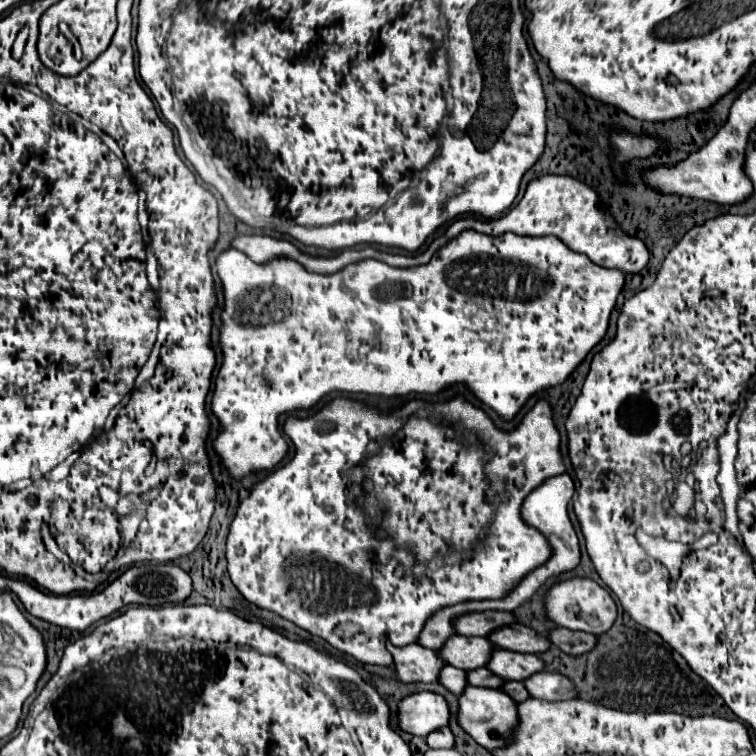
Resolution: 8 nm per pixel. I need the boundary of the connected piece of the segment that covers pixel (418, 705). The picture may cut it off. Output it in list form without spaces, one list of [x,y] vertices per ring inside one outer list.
[[[418,692],[404,698],[398,706],[398,724],[402,730],[428,736],[430,732],[448,726],[450,706],[442,694]]]

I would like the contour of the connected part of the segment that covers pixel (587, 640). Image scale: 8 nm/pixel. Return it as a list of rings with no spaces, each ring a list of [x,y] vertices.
[[[556,628],[548,632],[550,642],[560,648],[562,652],[568,652],[572,656],[590,652],[596,646],[596,634],[588,632],[578,632],[578,630],[566,630],[566,628]]]

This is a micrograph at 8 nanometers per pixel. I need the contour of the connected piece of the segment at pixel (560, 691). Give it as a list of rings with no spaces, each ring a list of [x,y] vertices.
[[[540,672],[530,676],[524,684],[534,698],[542,700],[572,700],[578,696],[574,682],[568,680],[564,674]]]

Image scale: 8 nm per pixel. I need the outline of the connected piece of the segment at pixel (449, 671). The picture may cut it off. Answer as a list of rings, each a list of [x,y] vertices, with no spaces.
[[[446,666],[444,672],[440,672],[440,682],[456,696],[460,696],[460,692],[464,692],[464,688],[468,686],[466,672],[460,668],[454,668],[454,666]]]

